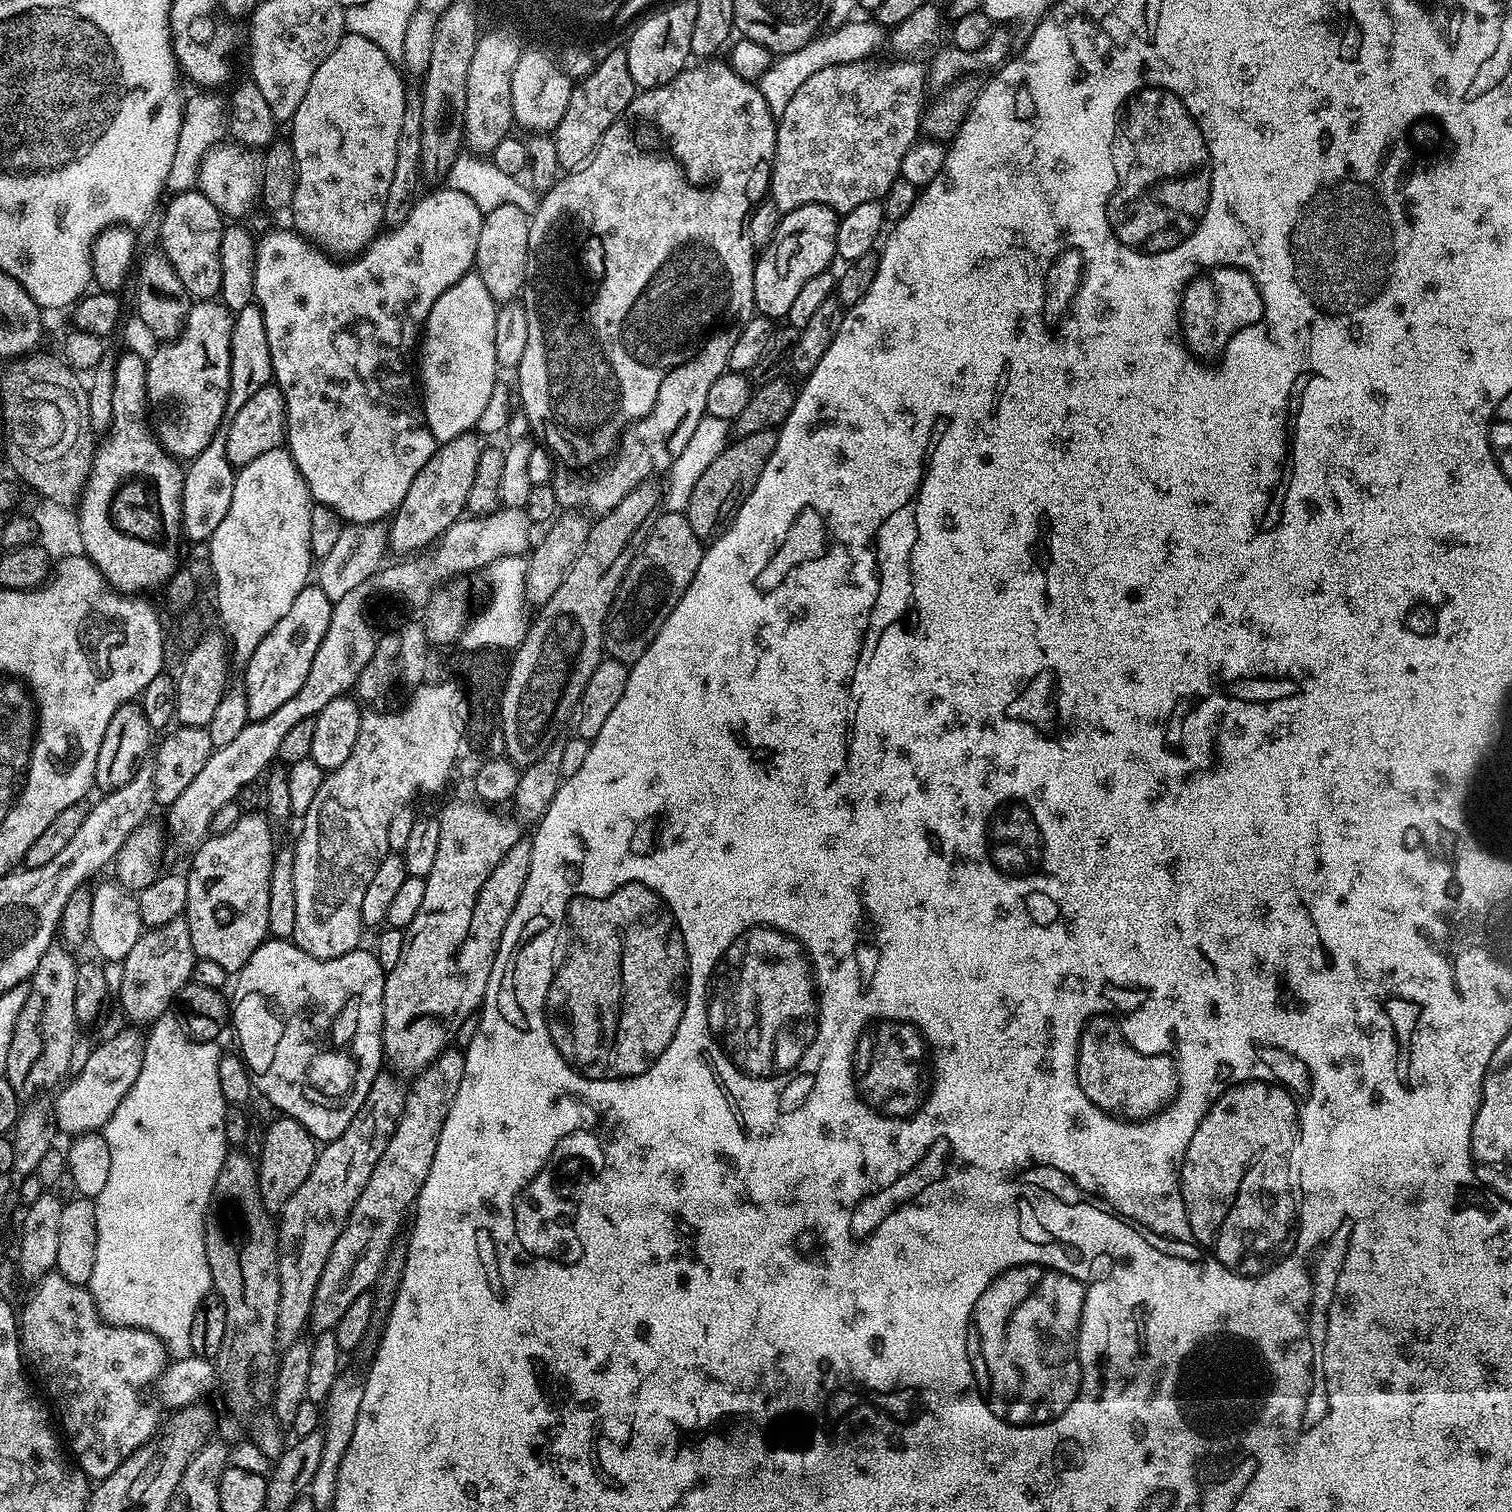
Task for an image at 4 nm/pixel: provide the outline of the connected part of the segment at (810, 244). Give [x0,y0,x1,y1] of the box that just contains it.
[754,204,838,322]

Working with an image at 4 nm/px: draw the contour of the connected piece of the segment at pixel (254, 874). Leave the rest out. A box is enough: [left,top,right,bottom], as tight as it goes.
[186,815,278,974]

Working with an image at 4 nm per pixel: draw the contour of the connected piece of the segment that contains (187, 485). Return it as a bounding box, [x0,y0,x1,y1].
[181,419,236,542]

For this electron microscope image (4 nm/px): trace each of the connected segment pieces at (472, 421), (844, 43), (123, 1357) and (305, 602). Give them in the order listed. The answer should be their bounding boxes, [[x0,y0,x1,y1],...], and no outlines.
[[418,272,498,442],[758,18,886,114],[18,1270,166,1482],[242,586,333,721]]

